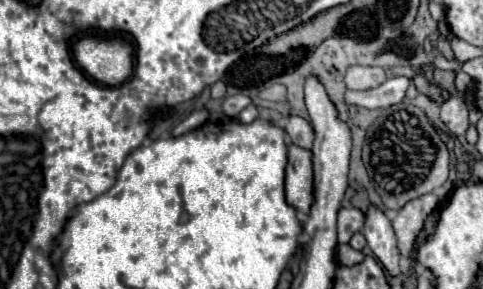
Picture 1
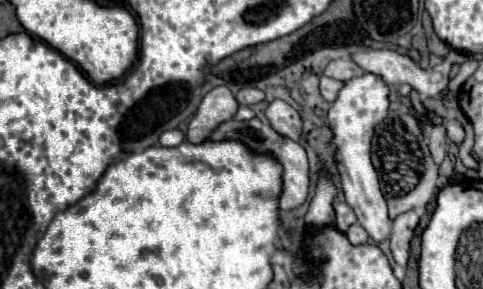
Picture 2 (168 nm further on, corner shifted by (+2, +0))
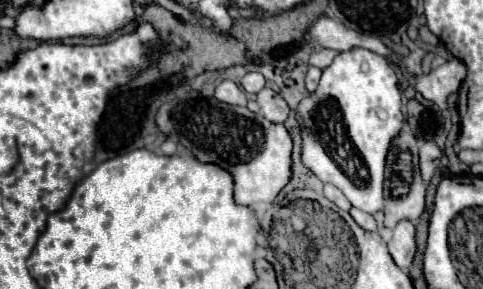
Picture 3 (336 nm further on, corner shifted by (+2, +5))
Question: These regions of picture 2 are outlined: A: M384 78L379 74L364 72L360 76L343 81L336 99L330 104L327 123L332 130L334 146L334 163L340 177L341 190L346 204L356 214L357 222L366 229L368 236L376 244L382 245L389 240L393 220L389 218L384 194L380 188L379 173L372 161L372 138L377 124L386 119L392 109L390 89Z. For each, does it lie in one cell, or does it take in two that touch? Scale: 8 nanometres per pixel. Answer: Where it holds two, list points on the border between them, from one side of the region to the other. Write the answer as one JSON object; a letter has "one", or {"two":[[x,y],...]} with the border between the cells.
{"A":"one"}

